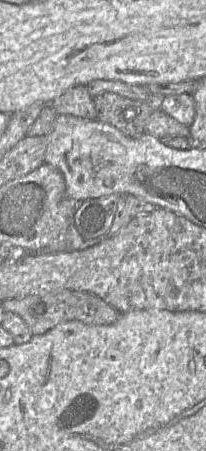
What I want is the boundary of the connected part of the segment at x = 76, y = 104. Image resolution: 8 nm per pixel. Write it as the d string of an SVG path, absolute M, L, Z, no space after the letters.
M82 85L69 88L50 105L58 115L71 115L88 120L97 119L94 99Z

